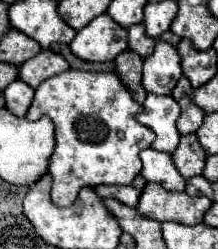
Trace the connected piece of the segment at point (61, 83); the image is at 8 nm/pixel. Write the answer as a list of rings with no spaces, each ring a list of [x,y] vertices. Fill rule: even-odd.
[[[68,69],[60,75],[54,75],[52,79],[46,79],[34,95],[34,103],[26,115],[26,119],[36,121],[42,115],[48,115],[54,121],[56,127],[56,149],[50,159],[50,175],[54,177],[52,185],[52,201],[60,207],[72,205],[78,197],[78,191],[82,187],[96,187],[96,185],[132,185],[134,177],[142,169],[140,151],[144,147],[150,147],[156,135],[136,121],[136,115],[142,113],[144,107],[136,103],[130,95],[130,91],[122,85],[120,77],[114,71],[76,71]]]

